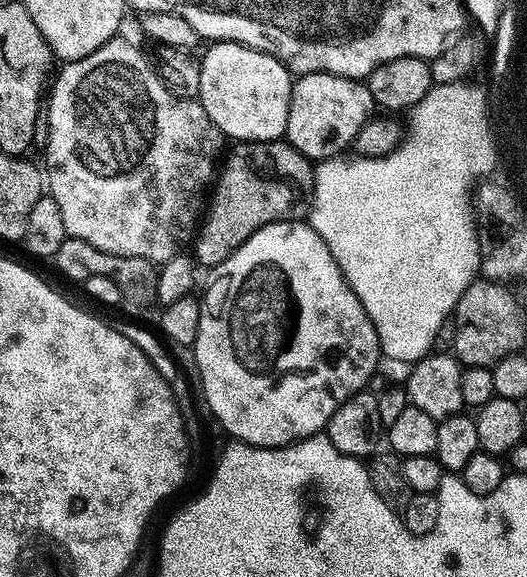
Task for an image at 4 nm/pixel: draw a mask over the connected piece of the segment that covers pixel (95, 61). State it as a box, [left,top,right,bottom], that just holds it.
[43,36,227,264]

